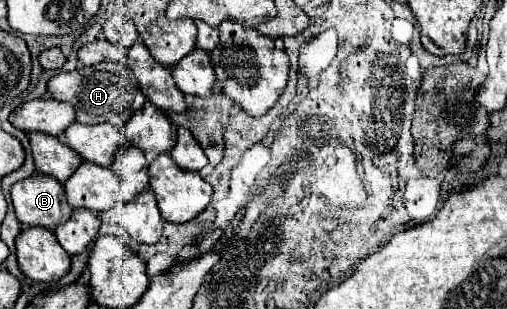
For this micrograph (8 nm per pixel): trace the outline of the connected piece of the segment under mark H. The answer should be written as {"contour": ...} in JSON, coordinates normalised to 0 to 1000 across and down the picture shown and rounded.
{"contour":[[[195,201],[191,214],[164,214],[144,233],[116,233],[97,259],[93,278],[97,304],[108,324],[128,324],[148,343],[152,395],[160,401],[215,395],[227,388],[243,356],[254,356],[250,369],[262,369],[286,330],[286,311],[270,278],[270,252],[262,252],[262,227],[235,201]]]}

